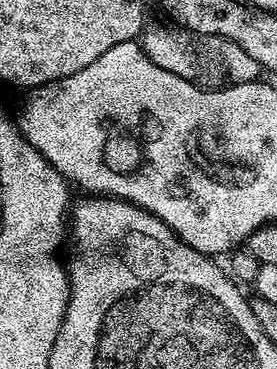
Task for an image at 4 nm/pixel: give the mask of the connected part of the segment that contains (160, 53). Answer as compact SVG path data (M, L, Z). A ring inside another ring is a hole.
M147 26L140 37L140 46L147 58L152 63L157 64L158 67L165 68L166 71L171 71L176 75L182 75L188 80L195 80L199 78L199 73L204 65L202 58L208 58L209 61L218 65L228 77L229 82L236 84L238 82L255 81L261 74L260 64L252 59L242 47L230 40L221 37L209 37L203 43L204 50L199 51L196 47L195 41L185 30L171 27L151 27Z

